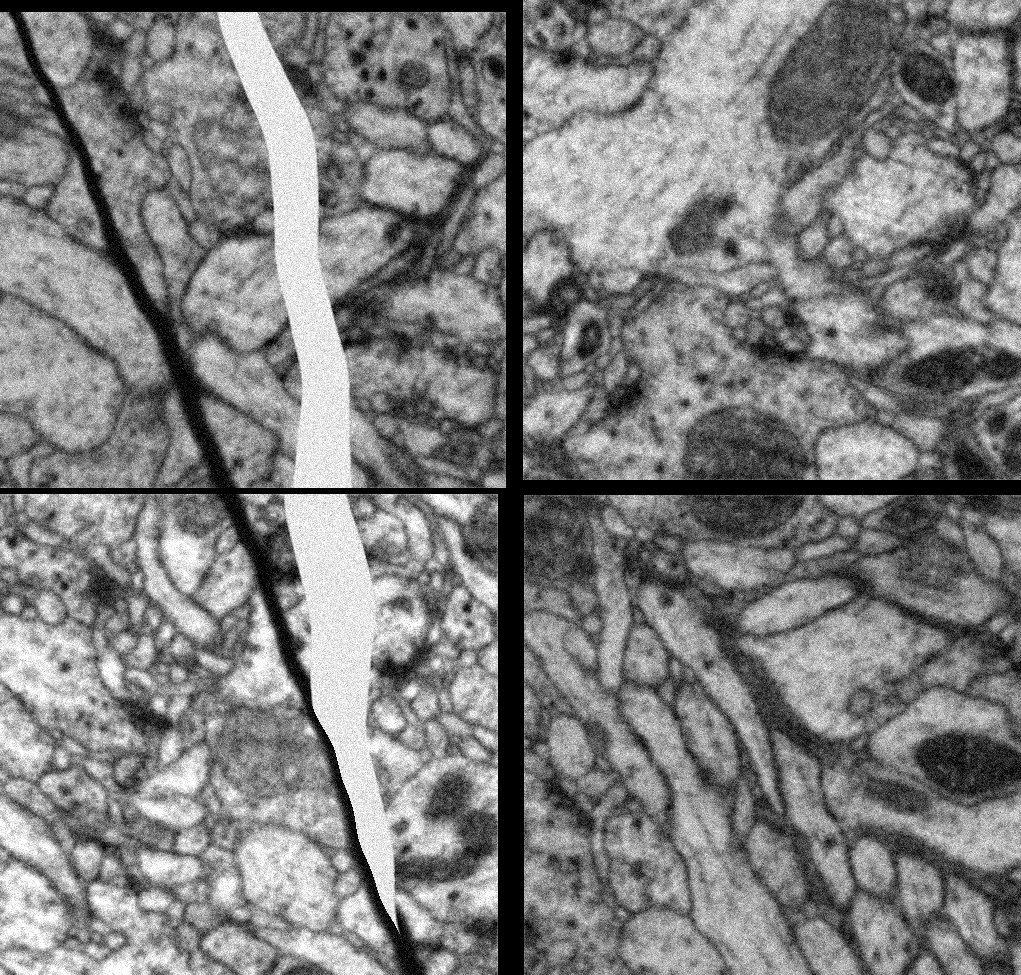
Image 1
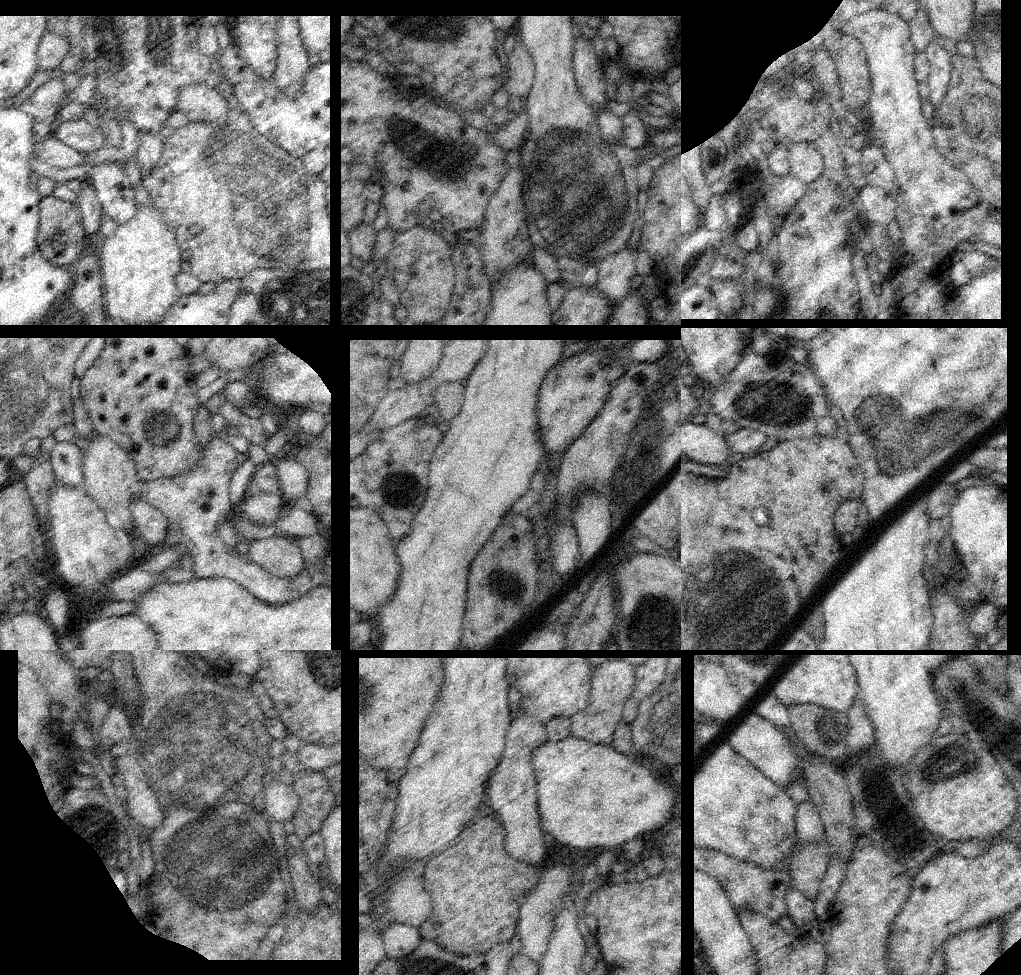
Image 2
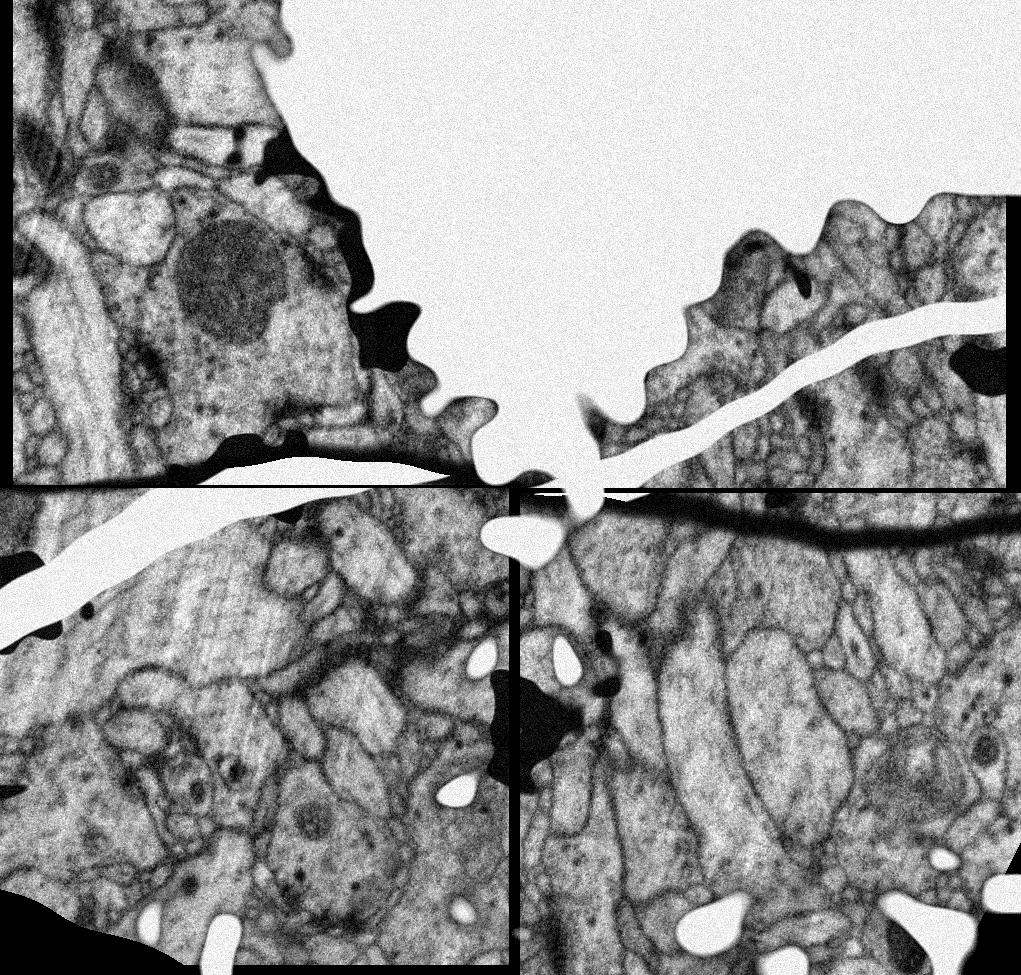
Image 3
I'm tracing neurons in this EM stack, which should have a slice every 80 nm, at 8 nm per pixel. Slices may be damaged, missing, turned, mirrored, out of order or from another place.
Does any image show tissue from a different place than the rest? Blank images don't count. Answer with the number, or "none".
none

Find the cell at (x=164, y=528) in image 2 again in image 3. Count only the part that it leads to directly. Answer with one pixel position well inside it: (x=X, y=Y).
(x=300, y=728)

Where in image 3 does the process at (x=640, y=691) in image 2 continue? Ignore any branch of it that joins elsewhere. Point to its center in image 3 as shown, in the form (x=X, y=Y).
(x=540, y=826)

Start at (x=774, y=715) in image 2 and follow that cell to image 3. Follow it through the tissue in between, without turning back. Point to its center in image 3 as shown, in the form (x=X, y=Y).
(x=167, y=177)

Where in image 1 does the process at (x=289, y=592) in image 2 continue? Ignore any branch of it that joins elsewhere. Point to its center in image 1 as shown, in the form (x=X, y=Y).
(x=554, y=86)

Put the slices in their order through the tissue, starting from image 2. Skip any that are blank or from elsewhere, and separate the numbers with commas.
2, 3, 1

